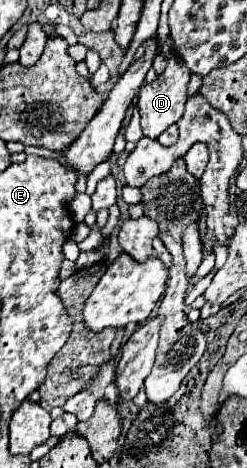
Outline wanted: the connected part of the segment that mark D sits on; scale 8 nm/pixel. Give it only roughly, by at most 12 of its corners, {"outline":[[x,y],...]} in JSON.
{"outline":[[182,59],[140,89],[142,131],[158,139],[184,111],[190,71]]}

